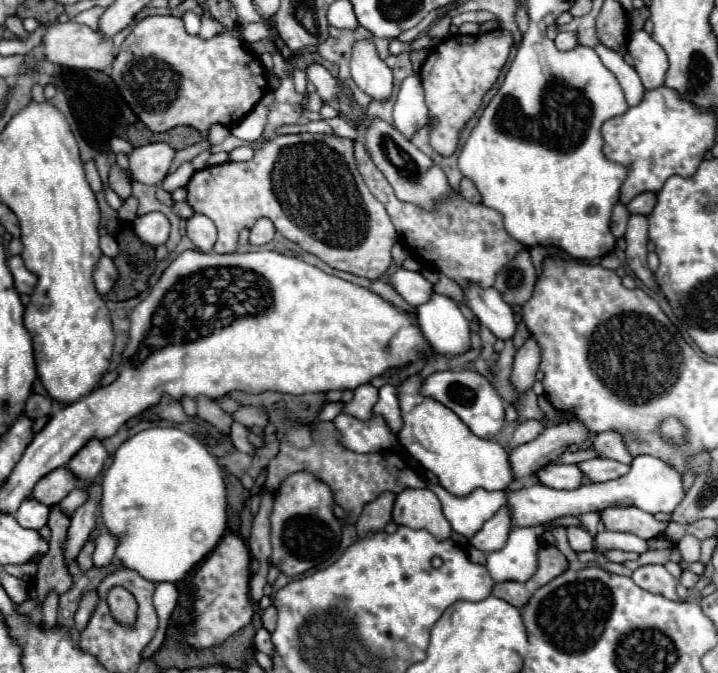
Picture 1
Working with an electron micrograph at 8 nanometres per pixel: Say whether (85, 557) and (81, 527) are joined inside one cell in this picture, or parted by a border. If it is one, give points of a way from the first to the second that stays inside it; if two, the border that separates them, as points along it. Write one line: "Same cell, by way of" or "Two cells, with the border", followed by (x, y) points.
Two cells, with the border (77, 561), (80, 550), (82, 550), (84, 544), (86, 544), (86, 542), (88, 542), (88, 540), (90, 539), (92, 532), (95, 529), (99, 528)

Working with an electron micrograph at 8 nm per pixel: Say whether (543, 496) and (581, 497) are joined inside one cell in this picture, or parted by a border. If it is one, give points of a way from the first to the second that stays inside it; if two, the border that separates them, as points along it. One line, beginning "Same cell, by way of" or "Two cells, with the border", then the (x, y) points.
Same cell, by way of (562, 500)

